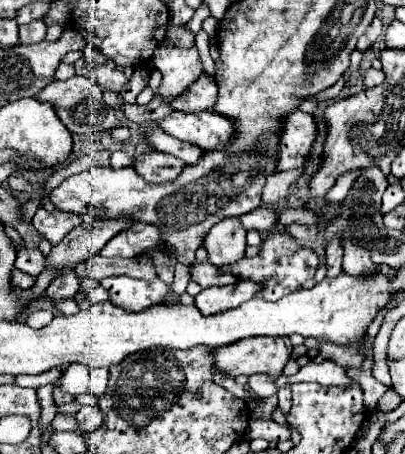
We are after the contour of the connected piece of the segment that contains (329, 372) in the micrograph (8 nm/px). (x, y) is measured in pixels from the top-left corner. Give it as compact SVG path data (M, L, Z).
M310 361L296 375L290 375L290 377L288 375L280 375L276 379L276 387L282 389L282 387L298 383L298 381L316 381L320 385L348 385L350 377L336 363L330 363L330 361L324 361L324 363Z

